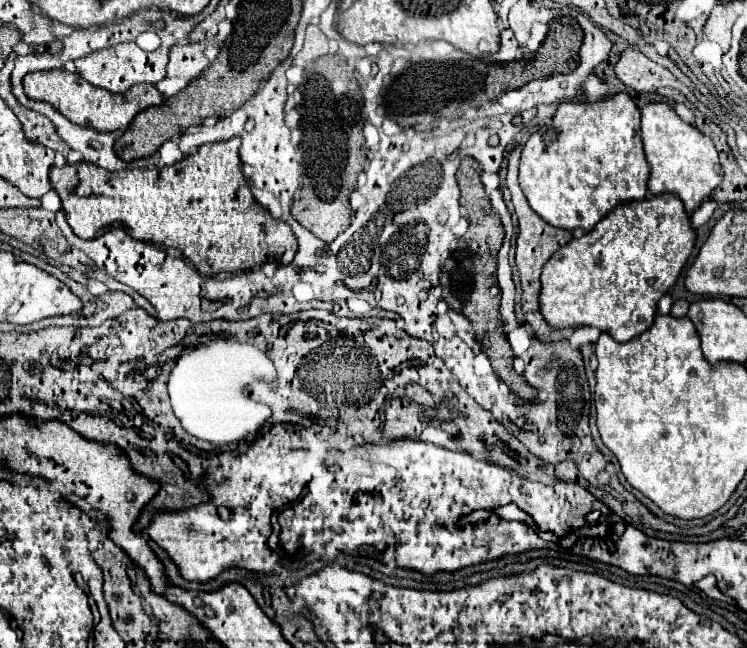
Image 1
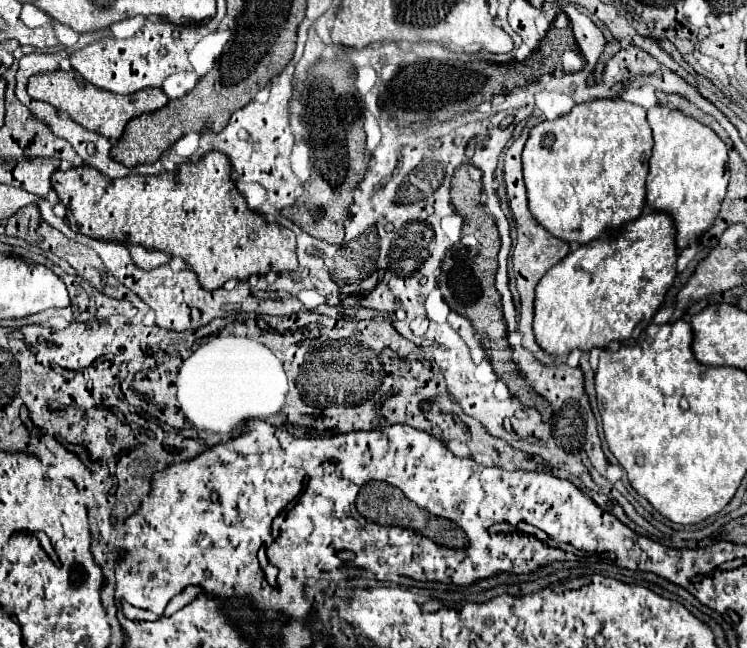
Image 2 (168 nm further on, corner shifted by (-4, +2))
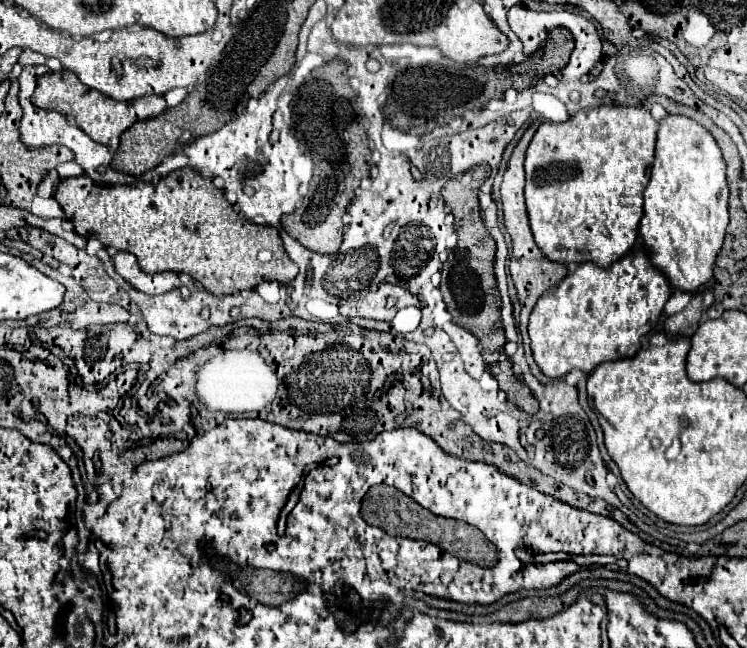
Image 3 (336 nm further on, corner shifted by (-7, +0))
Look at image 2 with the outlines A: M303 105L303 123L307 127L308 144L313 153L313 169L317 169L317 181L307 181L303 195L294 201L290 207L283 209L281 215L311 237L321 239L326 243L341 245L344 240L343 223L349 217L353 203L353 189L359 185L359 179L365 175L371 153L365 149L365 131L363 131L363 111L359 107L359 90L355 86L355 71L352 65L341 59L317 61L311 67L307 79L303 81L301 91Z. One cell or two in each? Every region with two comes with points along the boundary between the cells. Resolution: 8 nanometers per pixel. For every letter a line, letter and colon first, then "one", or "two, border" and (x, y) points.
A: one

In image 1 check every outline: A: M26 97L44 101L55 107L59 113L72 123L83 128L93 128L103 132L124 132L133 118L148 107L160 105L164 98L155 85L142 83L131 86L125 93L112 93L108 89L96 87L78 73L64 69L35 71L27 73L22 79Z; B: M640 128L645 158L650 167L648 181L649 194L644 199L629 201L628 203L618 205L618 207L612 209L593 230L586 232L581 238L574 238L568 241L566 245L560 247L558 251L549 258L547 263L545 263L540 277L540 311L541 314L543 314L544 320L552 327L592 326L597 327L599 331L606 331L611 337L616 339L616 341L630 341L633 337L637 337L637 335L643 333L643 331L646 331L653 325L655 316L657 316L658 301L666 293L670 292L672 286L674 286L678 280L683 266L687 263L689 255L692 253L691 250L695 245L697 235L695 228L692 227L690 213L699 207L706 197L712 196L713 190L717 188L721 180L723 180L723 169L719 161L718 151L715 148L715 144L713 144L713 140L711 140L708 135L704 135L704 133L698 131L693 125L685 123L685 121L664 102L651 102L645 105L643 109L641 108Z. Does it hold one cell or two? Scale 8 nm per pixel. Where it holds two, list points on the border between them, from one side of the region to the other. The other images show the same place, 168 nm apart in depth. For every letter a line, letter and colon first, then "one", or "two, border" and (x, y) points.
A: one
B: two, border (649, 193), (672, 192), (689, 213)

